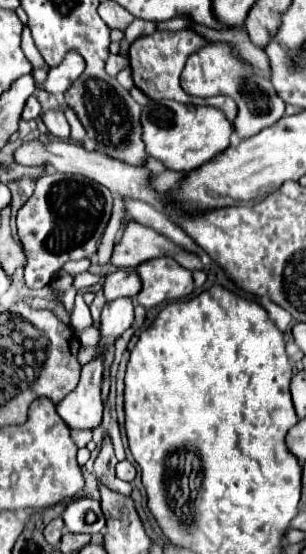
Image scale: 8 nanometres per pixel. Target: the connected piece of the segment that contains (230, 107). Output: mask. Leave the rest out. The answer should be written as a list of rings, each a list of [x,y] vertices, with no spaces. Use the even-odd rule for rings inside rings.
[[[179,30],[179,32],[153,32],[149,36],[137,38],[131,48],[129,48],[129,64],[133,70],[133,80],[135,86],[147,94],[151,100],[177,100],[183,104],[209,104],[215,106],[219,110],[225,112],[225,116],[229,120],[233,120],[237,116],[237,106],[231,98],[225,96],[215,96],[215,98],[193,98],[179,86],[179,76],[181,76],[181,68],[185,64],[185,60],[189,58],[189,54],[193,54],[195,50],[199,50],[201,46],[205,46],[207,40],[203,40],[201,36],[197,36],[193,30]]]

